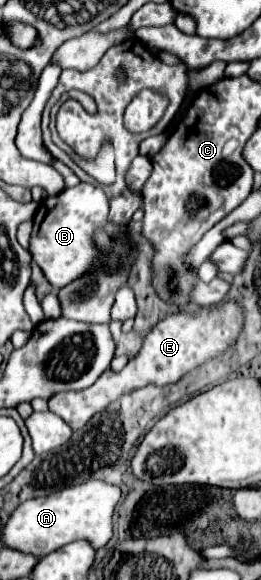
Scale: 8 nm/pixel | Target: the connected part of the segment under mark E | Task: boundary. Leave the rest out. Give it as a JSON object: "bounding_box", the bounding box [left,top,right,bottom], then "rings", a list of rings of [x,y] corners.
{"bounding_box":[49,303,243,431],"rings":[[[223,303],[219,309],[213,311],[203,309],[199,315],[189,315],[187,311],[169,315],[153,327],[153,331],[145,337],[141,351],[123,367],[121,373],[113,373],[111,369],[107,369],[89,389],[77,393],[69,391],[69,393],[53,395],[49,401],[49,411],[59,415],[73,431],[77,431],[95,413],[103,411],[109,403],[113,403],[123,393],[129,393],[131,389],[139,389],[151,383],[153,385],[175,383],[185,373],[205,363],[209,357],[223,353],[223,349],[235,343],[241,325],[243,325],[243,313],[235,303]]]}

